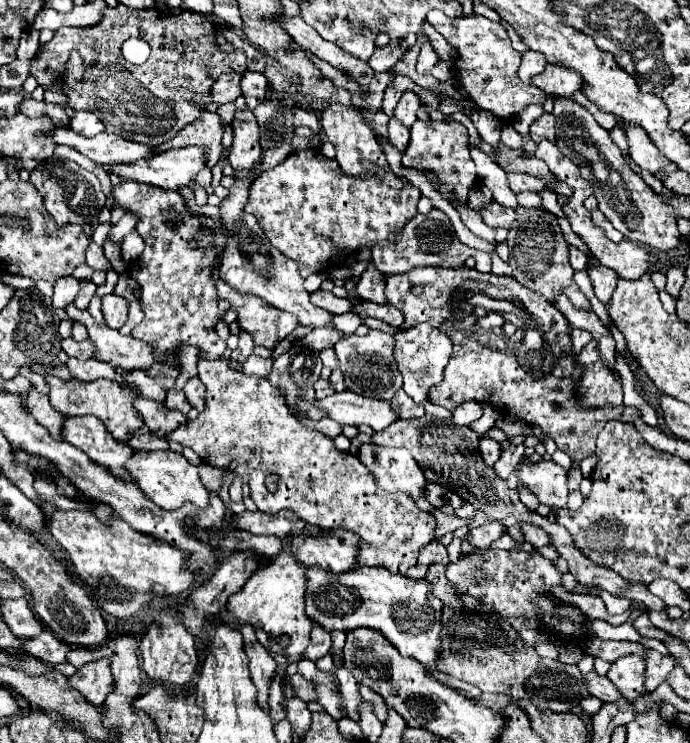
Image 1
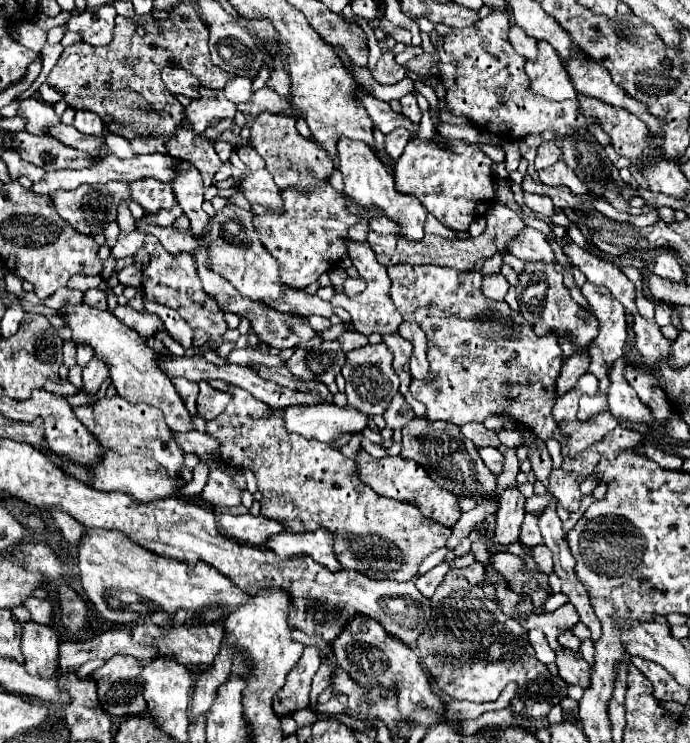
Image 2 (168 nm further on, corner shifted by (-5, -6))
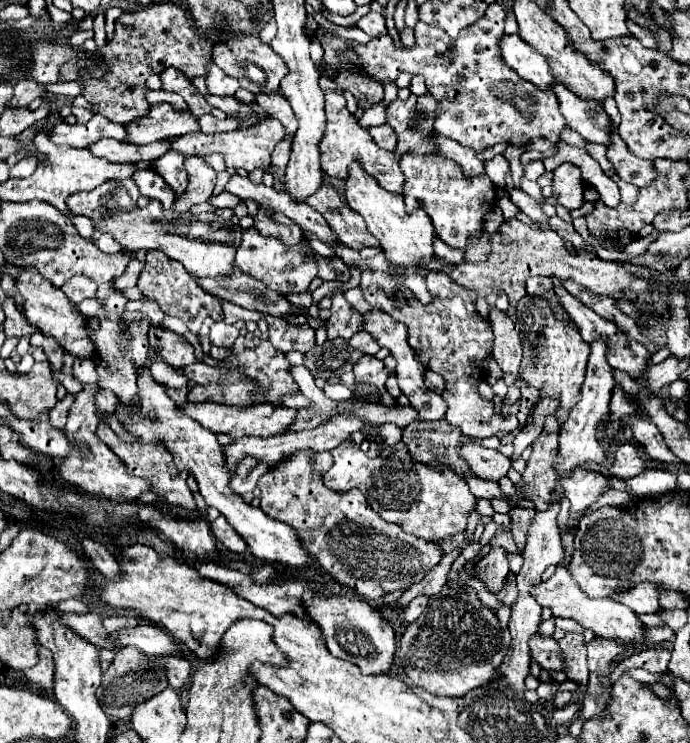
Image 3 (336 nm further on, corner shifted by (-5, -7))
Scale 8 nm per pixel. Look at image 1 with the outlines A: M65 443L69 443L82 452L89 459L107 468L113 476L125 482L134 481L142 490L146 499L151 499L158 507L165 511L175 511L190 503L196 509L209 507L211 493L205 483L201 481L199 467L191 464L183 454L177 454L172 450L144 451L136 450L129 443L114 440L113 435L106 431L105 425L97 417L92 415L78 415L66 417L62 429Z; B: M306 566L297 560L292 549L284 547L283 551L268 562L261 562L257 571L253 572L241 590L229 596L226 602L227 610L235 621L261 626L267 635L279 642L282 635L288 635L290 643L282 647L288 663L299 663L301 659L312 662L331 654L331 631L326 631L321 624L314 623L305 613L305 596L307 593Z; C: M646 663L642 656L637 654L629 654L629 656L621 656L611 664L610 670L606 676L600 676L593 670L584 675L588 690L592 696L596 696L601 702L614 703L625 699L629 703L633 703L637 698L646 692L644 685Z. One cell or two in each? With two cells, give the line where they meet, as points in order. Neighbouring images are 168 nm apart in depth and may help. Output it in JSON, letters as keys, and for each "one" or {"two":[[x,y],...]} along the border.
{"A":{"two":[[136,451],[124,464],[131,479]]},"B":{"two":[[314,623],[311,627],[309,642],[302,654],[303,657]]},"C":{"two":[[606,675],[616,686],[623,698]]}}

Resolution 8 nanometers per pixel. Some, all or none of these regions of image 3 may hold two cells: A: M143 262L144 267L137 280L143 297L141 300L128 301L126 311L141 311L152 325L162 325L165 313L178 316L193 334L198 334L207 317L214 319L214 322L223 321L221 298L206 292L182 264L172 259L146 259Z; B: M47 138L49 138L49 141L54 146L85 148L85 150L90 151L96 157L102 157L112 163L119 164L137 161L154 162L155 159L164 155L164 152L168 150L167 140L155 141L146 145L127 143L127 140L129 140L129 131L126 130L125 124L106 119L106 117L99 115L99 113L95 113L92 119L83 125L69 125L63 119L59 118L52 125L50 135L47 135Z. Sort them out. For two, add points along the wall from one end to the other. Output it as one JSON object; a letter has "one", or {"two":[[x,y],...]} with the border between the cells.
{"A":{"two":[[143,296],[153,300],[164,313]]},"B":{"two":[[126,142],[105,137],[91,142],[85,148]]}}

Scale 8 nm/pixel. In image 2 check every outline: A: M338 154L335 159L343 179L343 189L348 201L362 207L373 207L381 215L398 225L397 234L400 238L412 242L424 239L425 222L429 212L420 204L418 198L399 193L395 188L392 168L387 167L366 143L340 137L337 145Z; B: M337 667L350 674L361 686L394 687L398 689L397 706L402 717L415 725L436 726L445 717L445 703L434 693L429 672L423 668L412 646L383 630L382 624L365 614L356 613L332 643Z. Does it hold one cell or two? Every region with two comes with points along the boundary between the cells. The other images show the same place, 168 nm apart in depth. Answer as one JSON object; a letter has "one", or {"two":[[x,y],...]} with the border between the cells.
{"A":"one","B":"one"}

